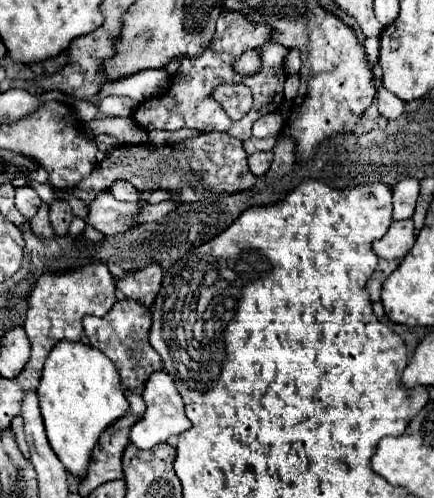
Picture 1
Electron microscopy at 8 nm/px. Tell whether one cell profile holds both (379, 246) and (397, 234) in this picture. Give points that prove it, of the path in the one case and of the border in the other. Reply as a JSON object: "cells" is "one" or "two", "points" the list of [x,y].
{"cells":"one","points":[[388,239]]}

